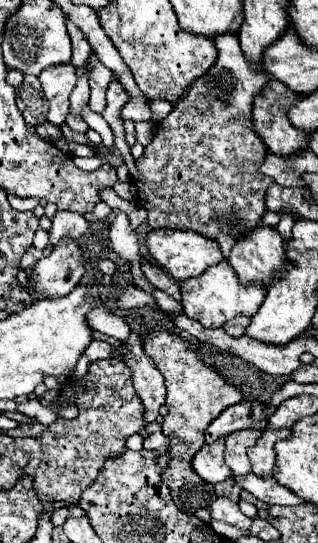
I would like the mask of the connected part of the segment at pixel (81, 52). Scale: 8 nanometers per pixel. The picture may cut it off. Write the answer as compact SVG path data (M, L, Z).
M66 16L66 28L68 28L68 34L72 38L72 64L76 68L80 68L80 64L84 64L84 60L88 58L88 52L92 52L92 46L88 44L88 38L84 36L84 32L80 28L76 28L76 24L70 20L70 16Z

